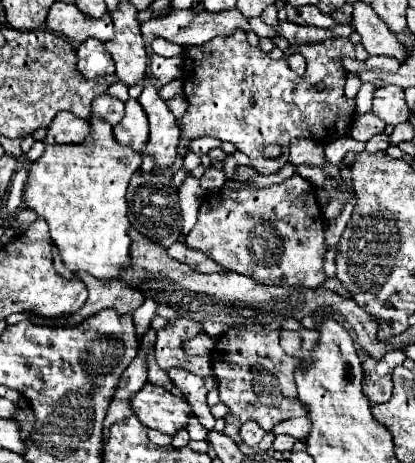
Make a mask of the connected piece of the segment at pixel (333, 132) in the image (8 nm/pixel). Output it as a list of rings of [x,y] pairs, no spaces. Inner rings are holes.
[[[234,32],[234,36],[228,38],[214,38],[200,48],[190,48],[184,52],[184,68],[182,68],[182,80],[184,80],[184,96],[188,100],[188,110],[180,120],[182,136],[178,154],[186,154],[186,142],[196,136],[214,136],[220,140],[232,142],[240,152],[244,152],[252,166],[268,176],[276,174],[286,162],[288,162],[288,144],[292,138],[310,138],[316,142],[334,142],[338,138],[344,138],[350,134],[352,120],[354,120],[354,100],[348,100],[344,96],[344,80],[342,64],[338,60],[342,56],[354,56],[354,44],[348,38],[330,38],[320,44],[304,44],[304,46],[290,46],[288,52],[280,60],[272,60],[266,52],[260,48],[254,48],[246,40],[246,32]],[[298,52],[306,58],[306,72],[304,76],[298,76],[288,66],[288,54]],[[322,80],[326,86],[324,90],[316,90],[316,82]],[[268,144],[278,144],[282,148],[282,154],[278,158],[266,158],[262,150]]]

